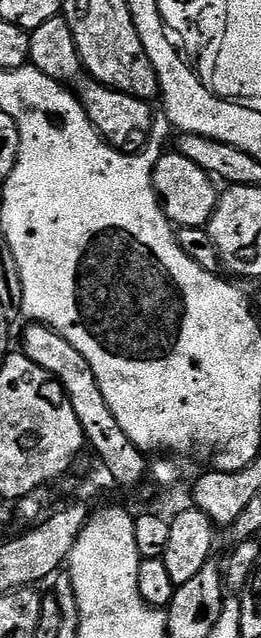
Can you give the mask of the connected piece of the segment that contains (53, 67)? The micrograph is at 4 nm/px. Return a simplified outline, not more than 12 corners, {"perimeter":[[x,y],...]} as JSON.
{"perimeter":[[64,17],[29,36],[29,63],[71,85],[118,151],[150,142],[150,100],[86,74]]}

